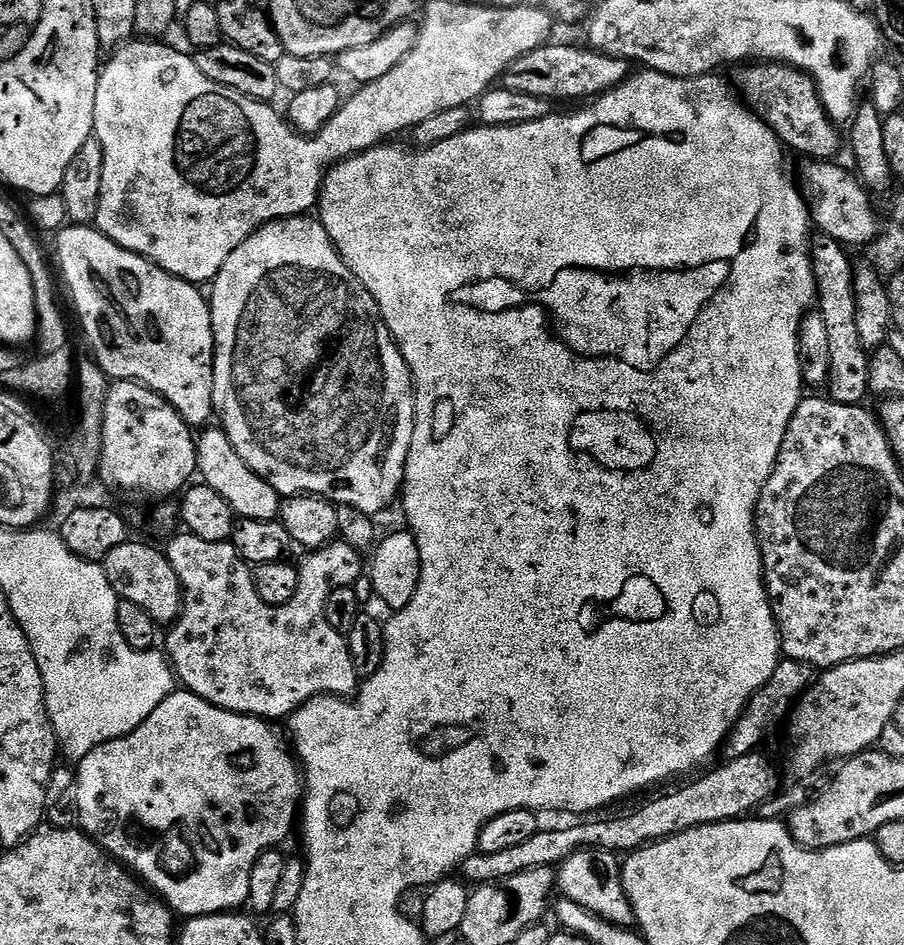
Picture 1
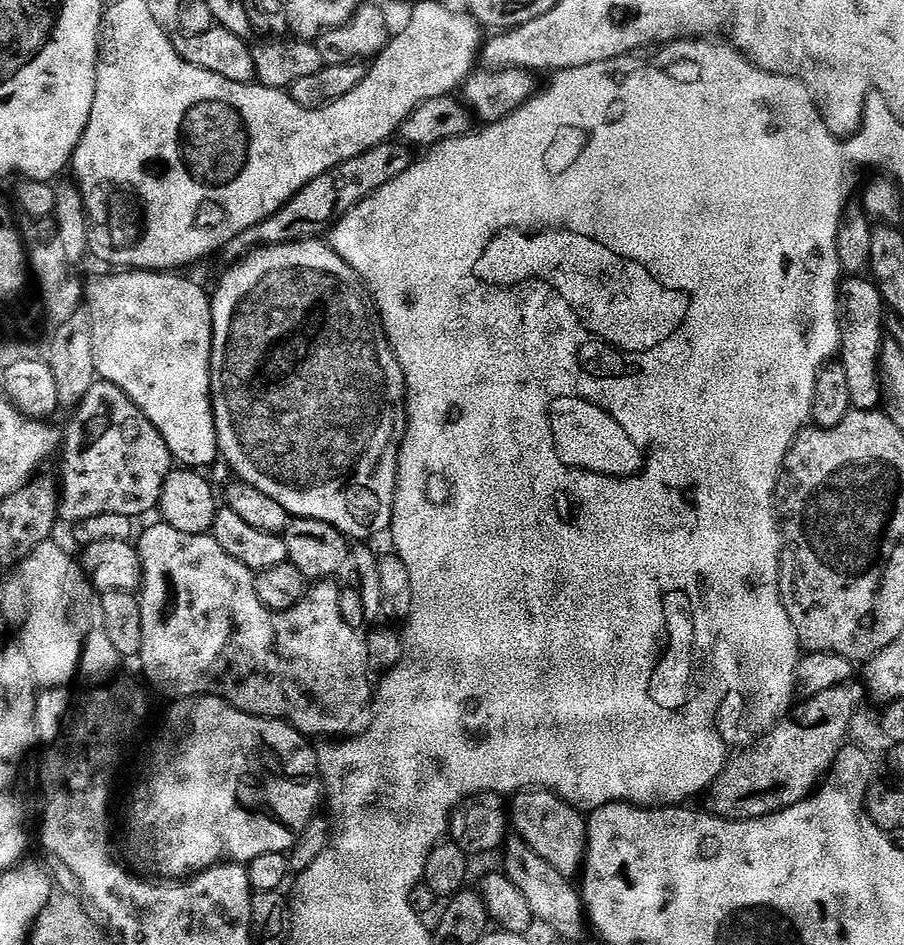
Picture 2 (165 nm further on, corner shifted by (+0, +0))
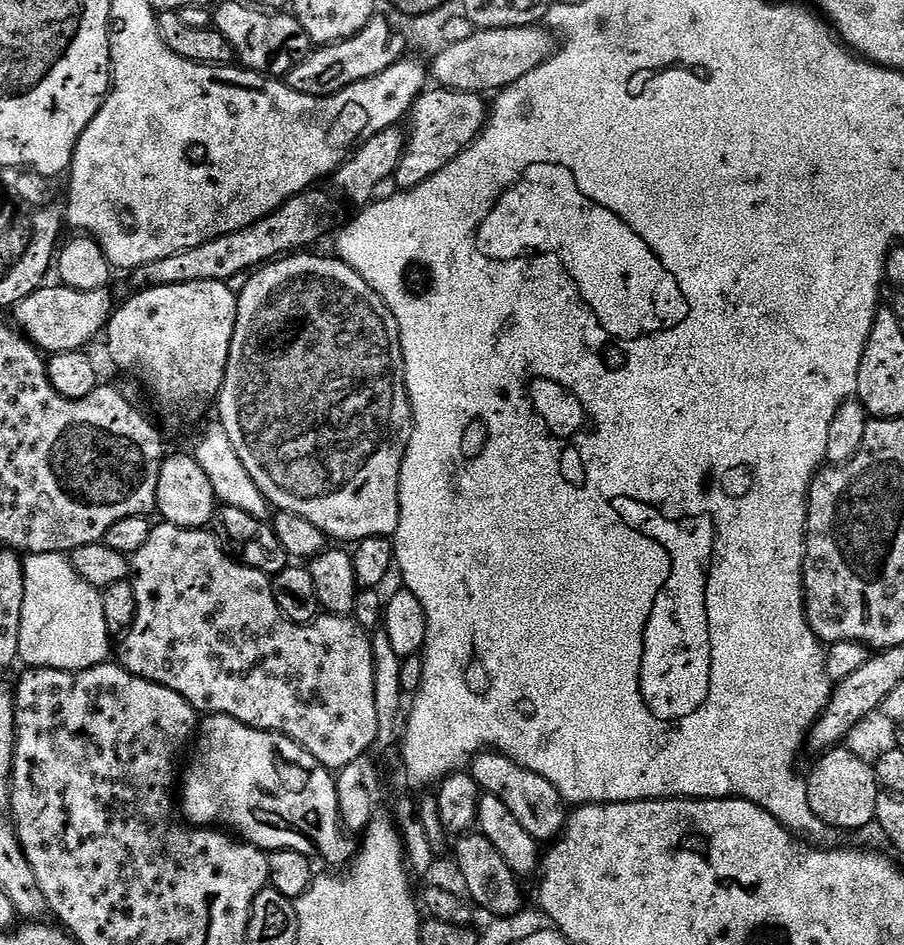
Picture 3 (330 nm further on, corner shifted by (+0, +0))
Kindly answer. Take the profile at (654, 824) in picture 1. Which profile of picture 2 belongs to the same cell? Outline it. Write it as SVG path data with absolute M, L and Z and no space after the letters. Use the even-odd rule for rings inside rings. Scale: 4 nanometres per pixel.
M849 682L807 697L794 714L781 720L755 744L737 751L710 789L711 811L726 820L756 820L813 795L825 783L837 754L845 748L852 715L866 700L865 689L857 684Z

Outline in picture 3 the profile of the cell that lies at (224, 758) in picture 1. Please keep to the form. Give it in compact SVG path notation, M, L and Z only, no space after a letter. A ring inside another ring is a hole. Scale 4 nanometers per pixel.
M205 715L198 724L195 748L188 769L182 772L182 816L189 825L223 826L241 841L268 852L294 850L306 857L317 852L328 864L353 859L354 844L352 848L349 833L340 823L335 775L301 744L277 732L246 726L238 718Z

